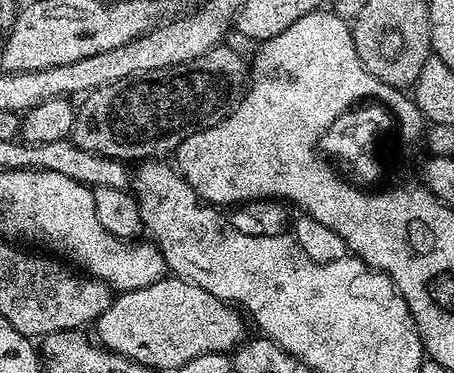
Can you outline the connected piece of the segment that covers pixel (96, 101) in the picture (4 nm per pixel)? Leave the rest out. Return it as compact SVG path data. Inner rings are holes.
M227 46L214 47L209 53L205 53L205 57L197 57L197 61L185 61L185 65L153 69L86 92L82 100L84 103L78 104L75 113L69 136L71 142L89 153L108 155L111 159L120 161L163 159L170 156L179 150L185 137L217 125L242 101L249 83L249 63L246 58L243 60L233 48Z

